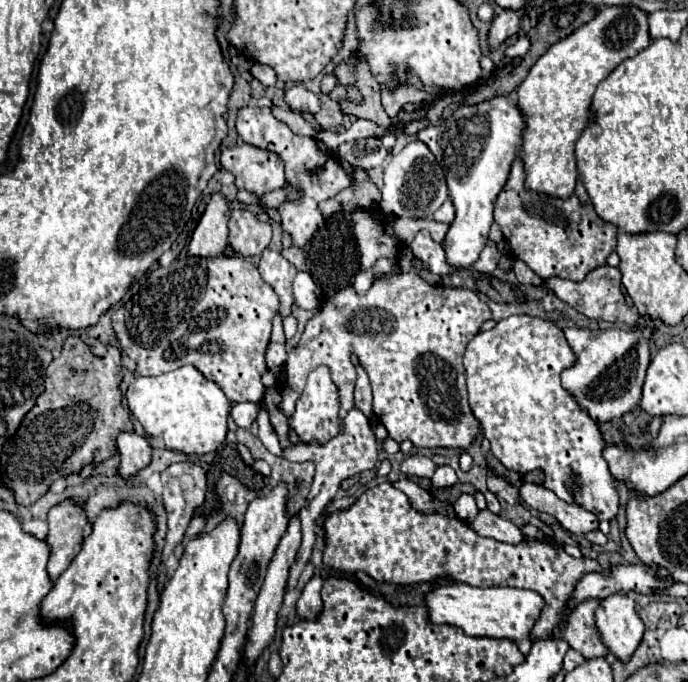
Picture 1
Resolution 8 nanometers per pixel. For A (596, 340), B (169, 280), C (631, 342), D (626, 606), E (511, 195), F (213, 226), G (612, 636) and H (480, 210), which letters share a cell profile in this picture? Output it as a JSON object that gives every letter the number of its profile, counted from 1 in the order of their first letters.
{"A":1,"B":2,"C":1,"D":3,"E":4,"F":5,"G":3,"H":6}

